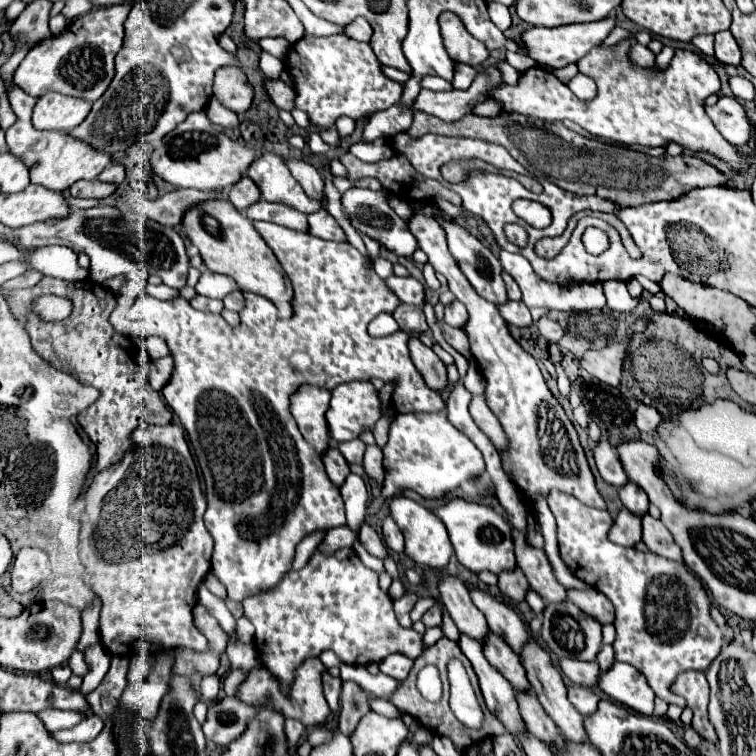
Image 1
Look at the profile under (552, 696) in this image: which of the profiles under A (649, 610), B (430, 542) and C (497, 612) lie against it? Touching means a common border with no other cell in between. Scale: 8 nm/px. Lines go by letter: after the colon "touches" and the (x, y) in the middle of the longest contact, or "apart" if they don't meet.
A: apart
B: apart
C: touches (523, 645)

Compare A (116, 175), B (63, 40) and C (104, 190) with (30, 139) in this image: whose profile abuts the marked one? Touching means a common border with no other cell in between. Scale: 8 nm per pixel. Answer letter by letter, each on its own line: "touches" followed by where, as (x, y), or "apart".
A: touches (103, 169)
B: touches (23, 91)
C: touches (81, 179)

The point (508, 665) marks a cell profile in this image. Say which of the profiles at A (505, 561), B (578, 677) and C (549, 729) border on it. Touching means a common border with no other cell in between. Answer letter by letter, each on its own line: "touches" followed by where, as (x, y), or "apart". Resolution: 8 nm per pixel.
A: apart
B: apart
C: touches (521, 690)

